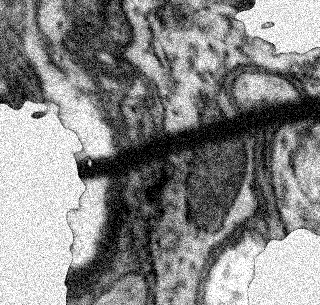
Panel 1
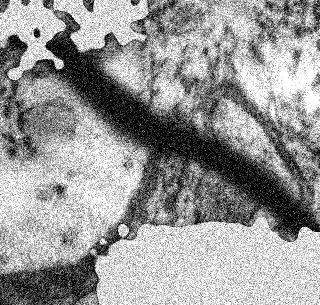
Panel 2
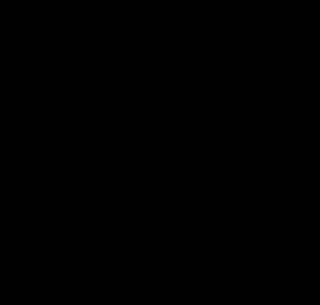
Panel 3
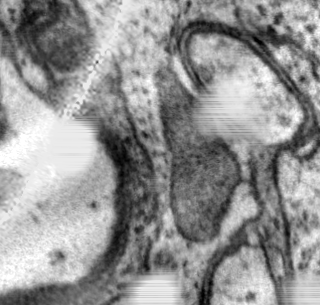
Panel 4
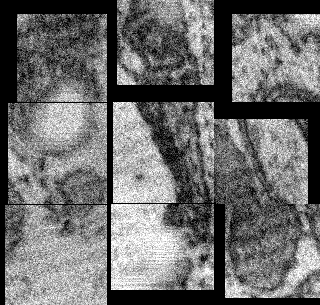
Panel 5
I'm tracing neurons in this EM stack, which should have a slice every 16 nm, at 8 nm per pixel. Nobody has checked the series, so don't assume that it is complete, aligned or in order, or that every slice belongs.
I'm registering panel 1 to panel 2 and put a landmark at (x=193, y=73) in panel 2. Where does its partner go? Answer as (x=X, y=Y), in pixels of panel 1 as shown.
(x=205, y=67)

